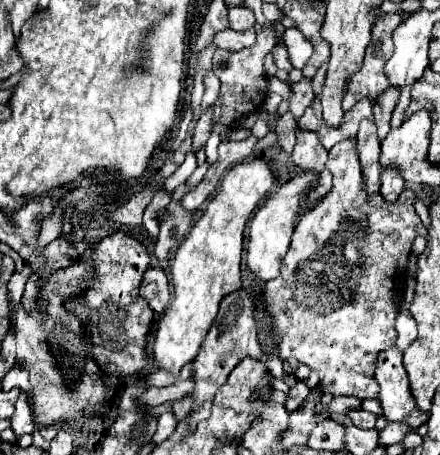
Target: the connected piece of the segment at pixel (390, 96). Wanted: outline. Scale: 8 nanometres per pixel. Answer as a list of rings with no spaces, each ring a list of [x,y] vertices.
[[[389,87],[385,93],[379,95],[377,105],[373,107],[375,113],[375,121],[377,121],[377,131],[379,131],[379,139],[383,139],[389,133],[389,123],[391,123],[391,113],[399,101],[401,93],[395,87]]]

